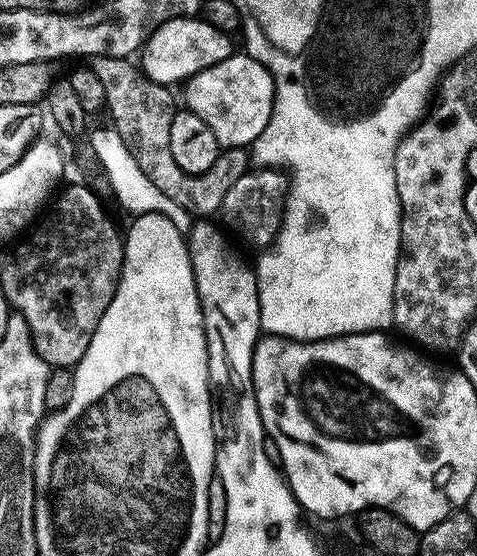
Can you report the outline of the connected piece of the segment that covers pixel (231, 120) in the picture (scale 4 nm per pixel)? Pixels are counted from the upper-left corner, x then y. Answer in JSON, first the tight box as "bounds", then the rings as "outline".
{"bounds":[183,55,275,148],"outline":[[[229,55],[219,65],[208,67],[190,77],[183,90],[184,106],[208,121],[222,148],[248,148],[258,139],[259,133],[263,133],[263,129],[271,127],[272,119],[275,119],[273,74],[262,60],[260,63],[249,55]]]}

